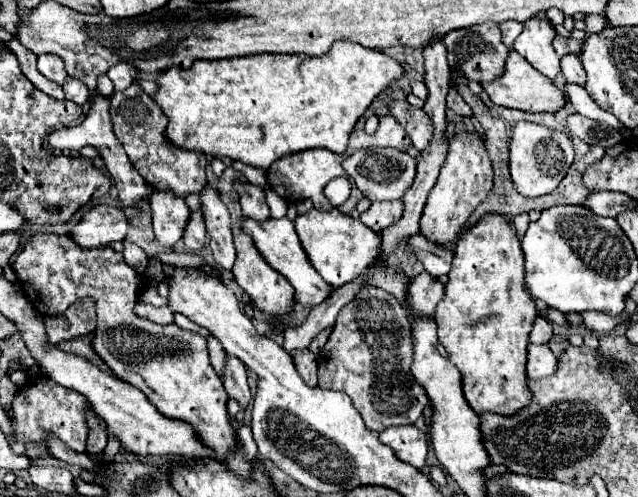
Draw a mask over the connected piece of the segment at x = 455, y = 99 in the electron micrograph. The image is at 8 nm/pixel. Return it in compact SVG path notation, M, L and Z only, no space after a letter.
M451 88L449 90L449 94L447 94L447 108L451 108L455 114L459 114L459 116L465 116L465 118L471 118L473 116L473 112L471 112L471 108L465 104L465 100Z

